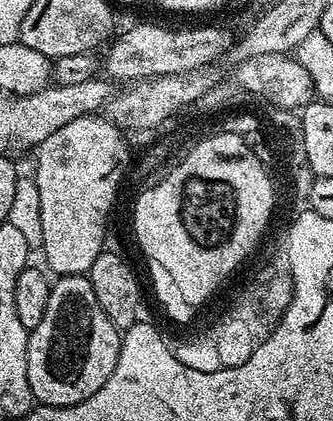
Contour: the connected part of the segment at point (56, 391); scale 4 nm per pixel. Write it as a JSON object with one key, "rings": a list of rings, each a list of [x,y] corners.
{"rings":[[[78,273],[72,277],[52,280],[49,304],[45,306],[45,316],[35,329],[27,334],[27,366],[29,367],[29,387],[32,398],[39,405],[76,405],[101,391],[117,367],[121,330],[101,311],[97,295],[93,295],[90,276]]]}

